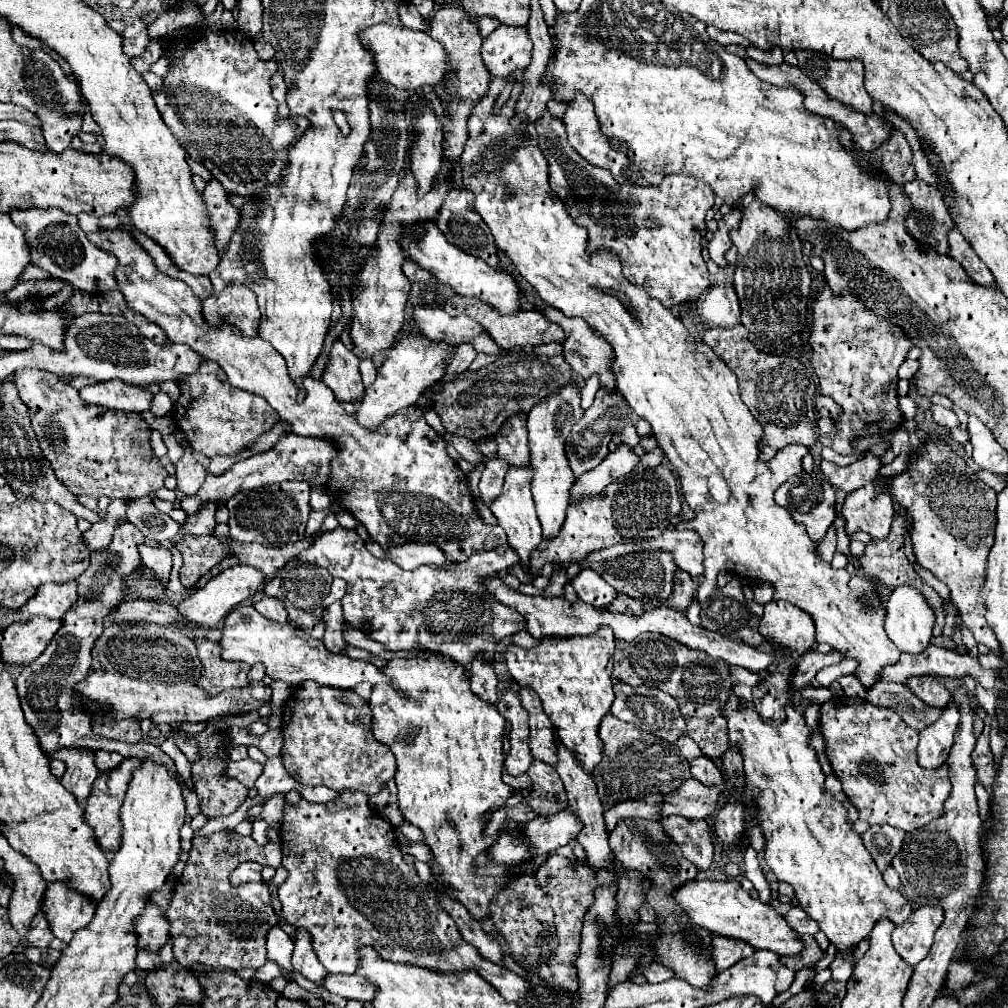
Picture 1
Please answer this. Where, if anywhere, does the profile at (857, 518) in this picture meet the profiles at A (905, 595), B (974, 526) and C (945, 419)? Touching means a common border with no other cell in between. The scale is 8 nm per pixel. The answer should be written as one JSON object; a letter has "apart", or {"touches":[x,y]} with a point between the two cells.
{"A":"apart","B":{"touches":[883,491]},"C":"apart"}

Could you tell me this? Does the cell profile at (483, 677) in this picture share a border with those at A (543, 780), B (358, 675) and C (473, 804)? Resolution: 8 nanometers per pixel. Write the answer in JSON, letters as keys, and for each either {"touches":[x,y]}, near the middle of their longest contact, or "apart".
{"A":"apart","B":"apart","C":{"touches":[477,695]}}

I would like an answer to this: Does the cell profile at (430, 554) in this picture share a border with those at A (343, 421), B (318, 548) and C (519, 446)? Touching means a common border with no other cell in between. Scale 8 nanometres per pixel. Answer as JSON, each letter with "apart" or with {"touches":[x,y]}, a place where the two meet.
{"A":{"touches":[425,543]},"B":{"touches":[417,567]},"C":"apart"}

